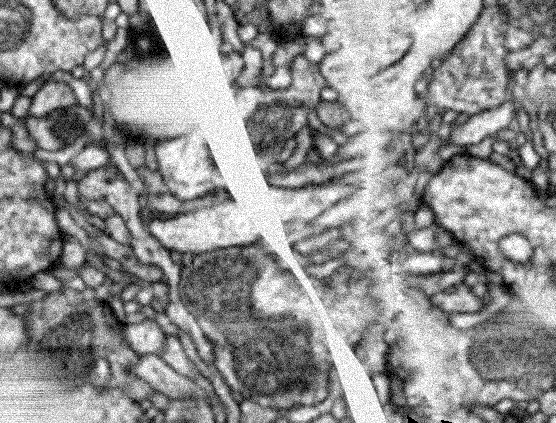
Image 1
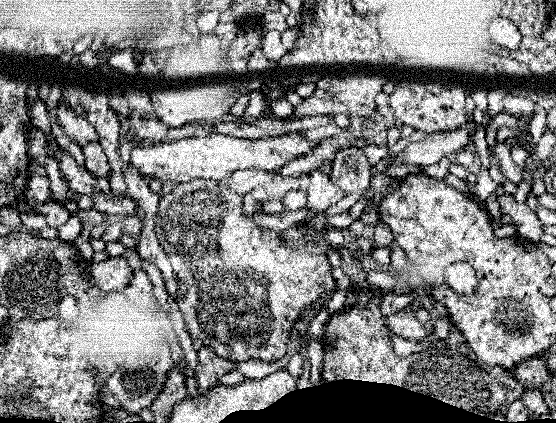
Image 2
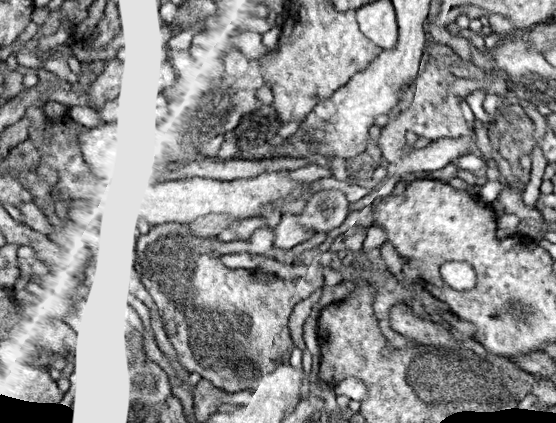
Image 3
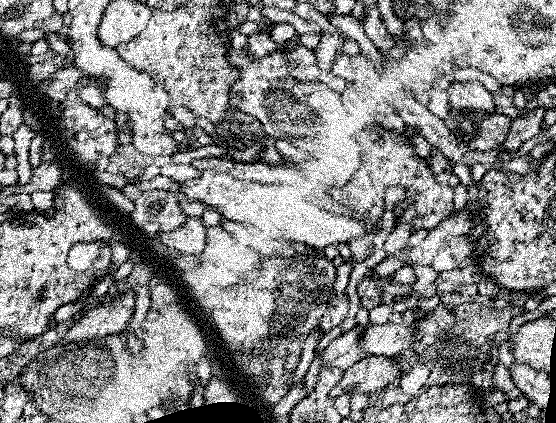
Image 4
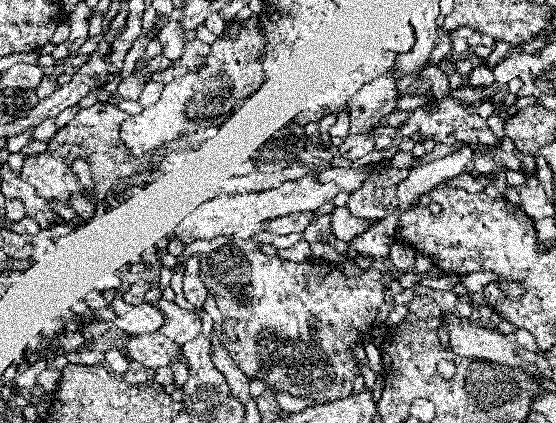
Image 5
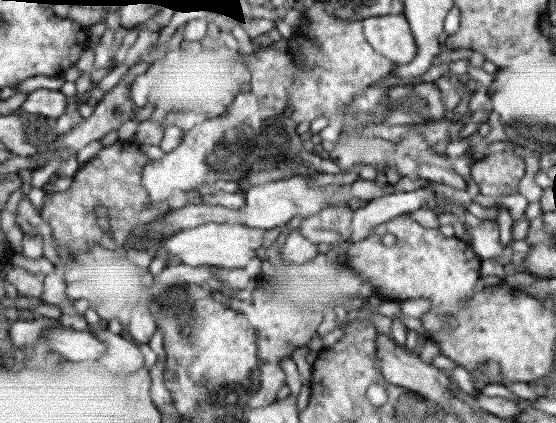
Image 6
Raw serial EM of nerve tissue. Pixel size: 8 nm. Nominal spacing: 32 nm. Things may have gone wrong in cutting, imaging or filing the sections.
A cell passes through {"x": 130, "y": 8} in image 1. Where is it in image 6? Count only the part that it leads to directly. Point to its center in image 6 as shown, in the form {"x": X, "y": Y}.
{"x": 139, "y": 10}

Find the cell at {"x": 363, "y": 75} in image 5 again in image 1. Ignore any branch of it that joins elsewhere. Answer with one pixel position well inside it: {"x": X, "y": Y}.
{"x": 373, "y": 26}

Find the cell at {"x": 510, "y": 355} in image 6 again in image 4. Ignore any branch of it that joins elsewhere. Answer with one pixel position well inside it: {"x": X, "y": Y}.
{"x": 19, "y": 275}

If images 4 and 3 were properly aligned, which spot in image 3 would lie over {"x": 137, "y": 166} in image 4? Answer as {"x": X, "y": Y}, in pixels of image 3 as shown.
{"x": 358, "y": 168}

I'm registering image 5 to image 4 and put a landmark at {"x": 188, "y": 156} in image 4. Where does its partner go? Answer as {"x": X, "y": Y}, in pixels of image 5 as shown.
{"x": 324, "y": 162}

